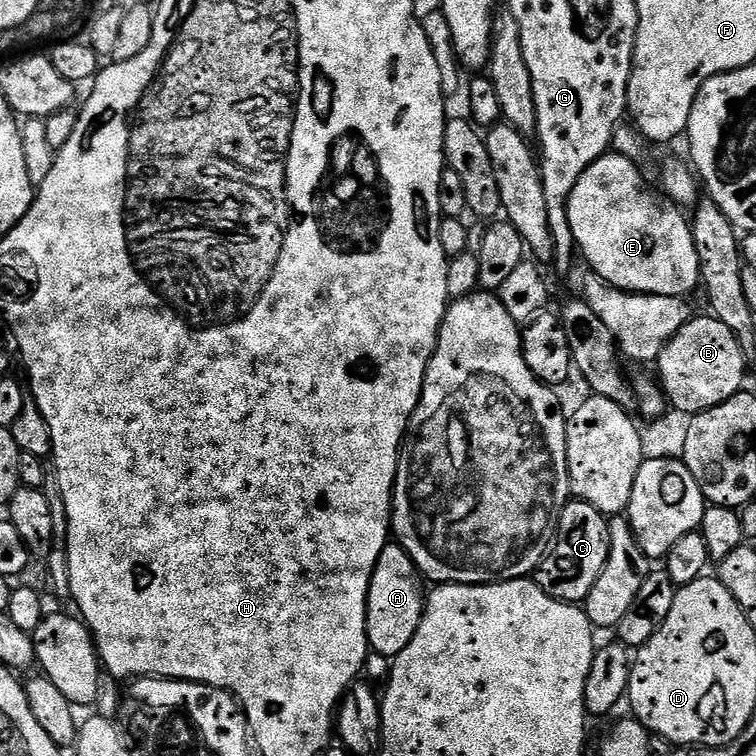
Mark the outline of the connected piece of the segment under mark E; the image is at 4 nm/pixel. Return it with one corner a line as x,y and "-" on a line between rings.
605,154
600,156
592,165
585,170
582,178
578,178
578,186
570,194
568,203
568,217
570,218
570,230
572,237
576,239
576,246
579,255
584,255
584,260
589,264
591,271
597,276
601,276
606,282
610,282
615,288
623,288
625,292
649,292
652,296
683,296
691,297
691,292
697,291
700,284
700,267
698,266
698,250
694,250
694,238
692,237
692,226
689,217
671,200
663,195
652,193
650,185
644,181
644,176
640,173
641,165
637,161
617,156
615,154

